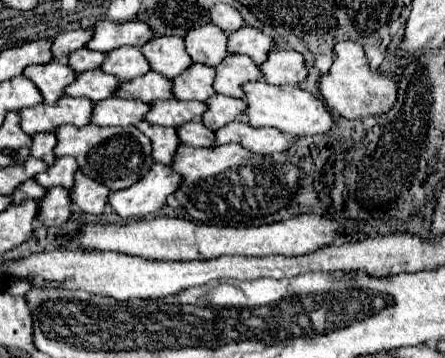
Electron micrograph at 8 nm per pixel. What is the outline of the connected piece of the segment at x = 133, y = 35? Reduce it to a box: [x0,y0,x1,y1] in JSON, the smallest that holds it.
[86,20,154,52]

